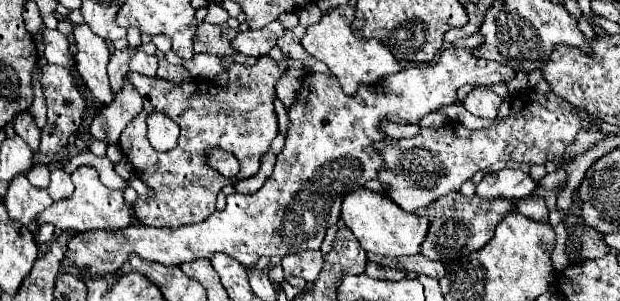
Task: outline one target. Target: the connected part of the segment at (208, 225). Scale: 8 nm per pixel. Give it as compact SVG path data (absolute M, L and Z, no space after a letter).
M454 46L446 48L436 64L420 64L420 66L406 68L402 72L382 78L376 90L374 88L370 90L368 86L360 86L354 96L344 94L344 90L340 88L334 76L310 72L302 80L302 88L296 96L296 102L292 104L292 108L288 108L288 116L290 116L288 138L282 152L276 156L274 174L264 182L264 186L256 194L232 194L228 196L226 208L222 212L214 212L204 222L192 226L180 226L180 228L130 226L128 232L92 230L88 234L76 234L68 242L68 254L64 258L64 264L74 264L76 268L88 268L92 276L106 276L108 272L116 272L132 252L142 256L144 260L160 262L164 266L178 266L184 262L194 262L198 258L212 258L214 252L226 252L250 268L252 264L256 264L260 256L284 258L304 250L320 250L326 230L334 226L340 218L340 204L344 194L348 194L350 188L358 190L368 180L378 178L380 170L384 168L382 154L380 150L374 148L376 142L388 138L380 128L382 120L388 120L388 116L400 116L404 118L406 124L414 124L420 122L428 112L434 112L454 102L458 88L464 84L472 84L472 86L496 84L496 82L508 82L514 76L516 72L510 66L476 58L472 56L472 50L454 48Z

